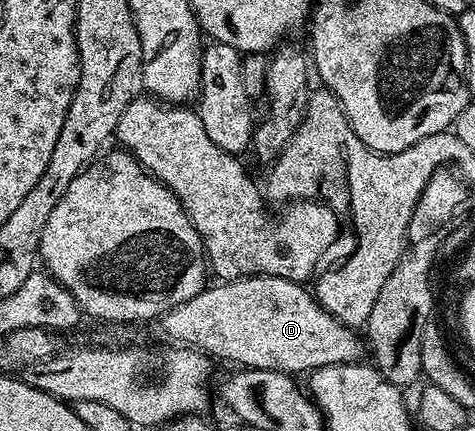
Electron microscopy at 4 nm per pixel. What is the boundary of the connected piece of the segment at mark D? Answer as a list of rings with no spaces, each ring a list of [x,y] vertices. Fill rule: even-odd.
[[[240,277],[238,281],[221,281],[213,283],[202,289],[199,295],[195,295],[195,299],[187,299],[187,303],[183,303],[179,307],[175,307],[171,311],[167,311],[159,319],[161,329],[166,333],[168,340],[173,343],[180,343],[190,346],[194,349],[201,350],[202,353],[210,358],[222,357],[225,361],[234,361],[234,366],[244,367],[247,369],[274,369],[275,371],[283,371],[294,375],[305,375],[315,369],[322,369],[328,365],[352,365],[358,360],[357,357],[363,353],[363,341],[360,336],[356,337],[354,330],[348,325],[344,325],[339,319],[332,317],[325,308],[315,299],[312,292],[305,290],[304,284],[288,281],[282,277]]]

